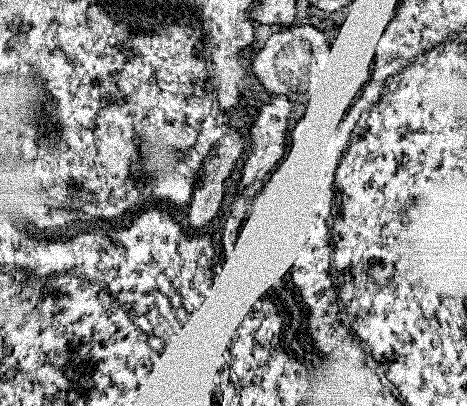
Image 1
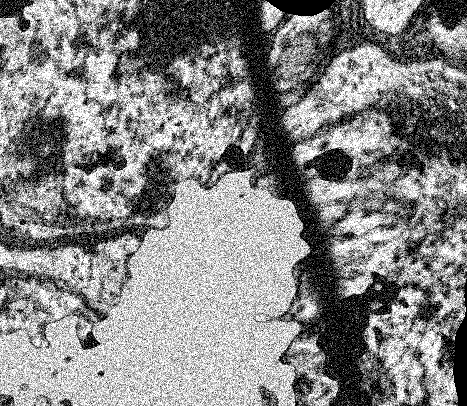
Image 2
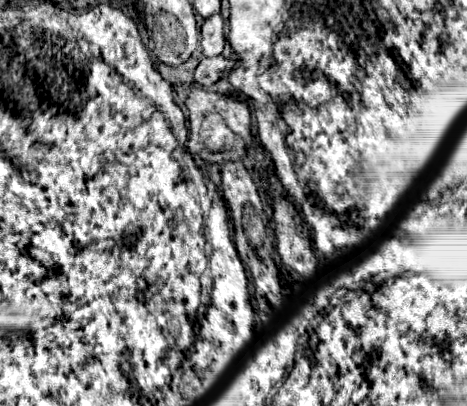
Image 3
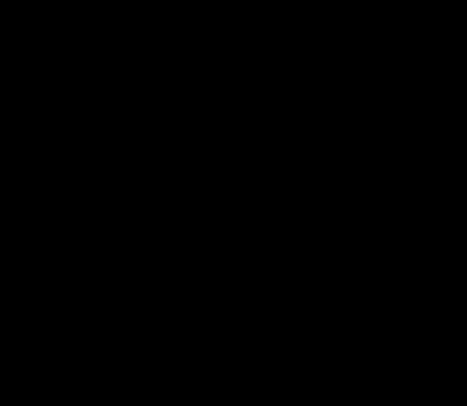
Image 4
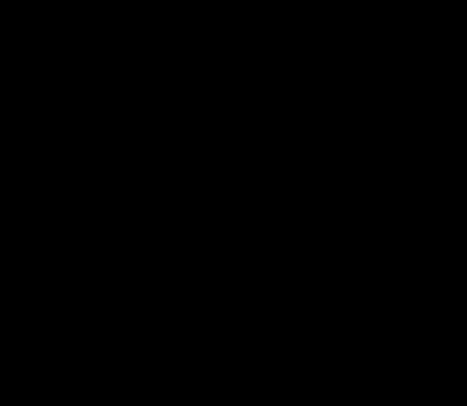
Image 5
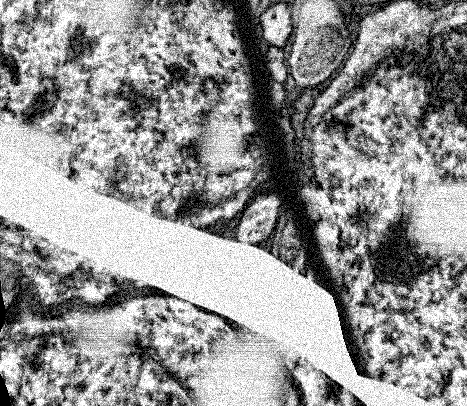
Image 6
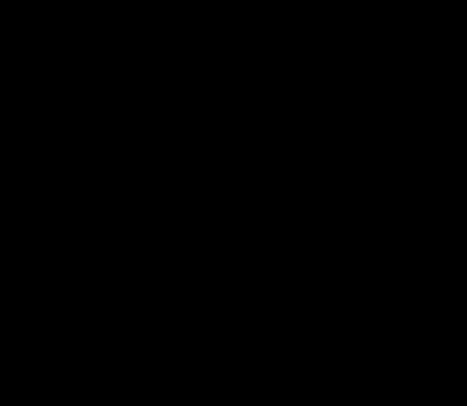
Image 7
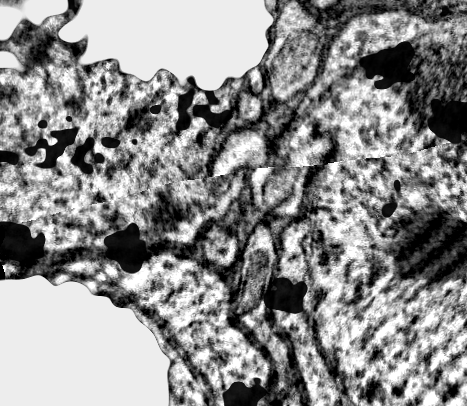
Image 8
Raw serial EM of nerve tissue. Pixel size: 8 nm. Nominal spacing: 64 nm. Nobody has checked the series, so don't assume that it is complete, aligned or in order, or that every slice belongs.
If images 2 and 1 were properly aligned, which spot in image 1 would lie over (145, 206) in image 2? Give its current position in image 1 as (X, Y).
(149, 178)

